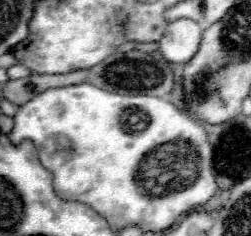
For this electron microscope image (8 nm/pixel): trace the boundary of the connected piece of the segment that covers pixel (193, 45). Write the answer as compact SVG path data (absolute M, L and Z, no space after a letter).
M177 19L167 25L159 51L169 63L187 63L199 49L203 27L193 19Z

